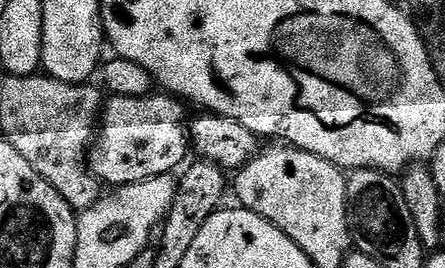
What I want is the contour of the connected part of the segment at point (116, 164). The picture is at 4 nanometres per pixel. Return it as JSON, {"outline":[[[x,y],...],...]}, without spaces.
{"outline":[[[163,91],[147,97],[109,96],[103,102],[102,120],[88,151],[88,168],[92,174],[105,186],[112,185],[108,187],[175,174],[190,157],[190,129],[186,117],[184,121],[184,108],[181,98]]]}

